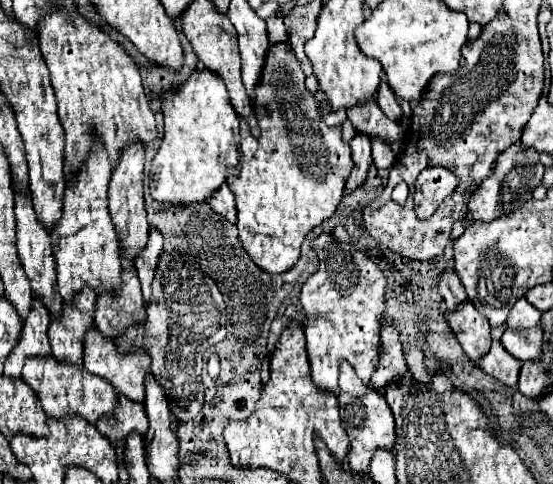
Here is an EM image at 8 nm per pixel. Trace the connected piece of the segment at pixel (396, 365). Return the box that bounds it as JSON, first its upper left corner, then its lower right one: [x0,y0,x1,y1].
[371,323,407,389]

